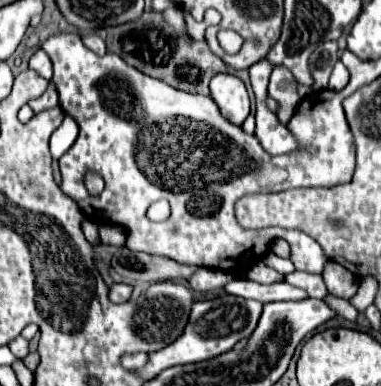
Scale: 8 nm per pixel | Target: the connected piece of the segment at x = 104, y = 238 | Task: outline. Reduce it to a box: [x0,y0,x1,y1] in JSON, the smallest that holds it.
[99,224,126,246]

